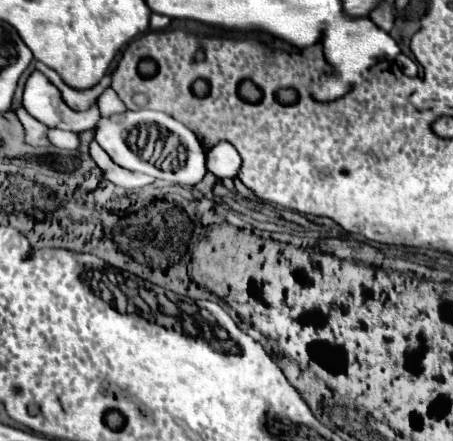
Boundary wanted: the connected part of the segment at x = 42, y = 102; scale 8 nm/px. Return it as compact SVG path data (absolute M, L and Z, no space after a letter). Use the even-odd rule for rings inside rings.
M34 70L26 80L24 108L28 110L28 114L32 114L32 118L36 118L38 122L44 122L44 126L48 128L68 126L68 128L60 128L68 132L92 130L100 118L98 106L92 106L86 112L70 110L60 98L58 88L50 84L50 80L38 70Z

